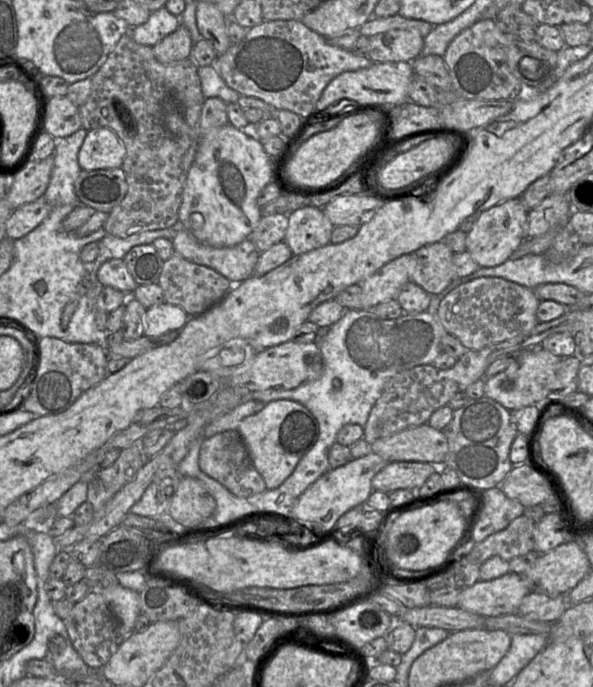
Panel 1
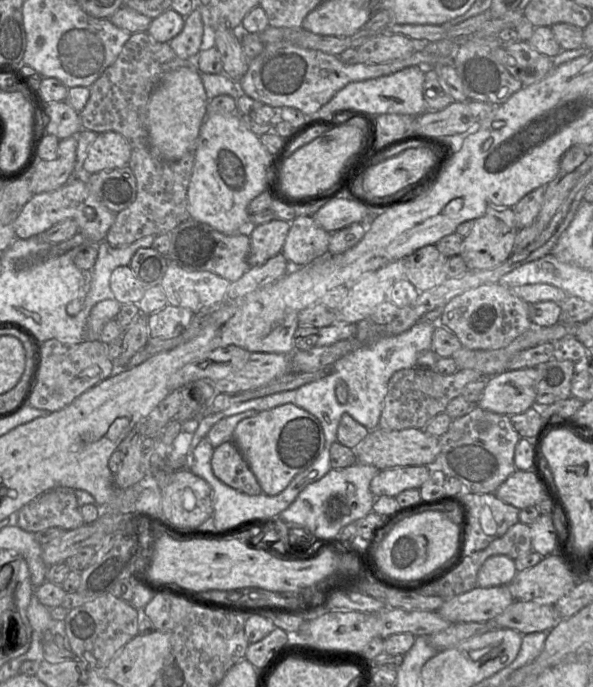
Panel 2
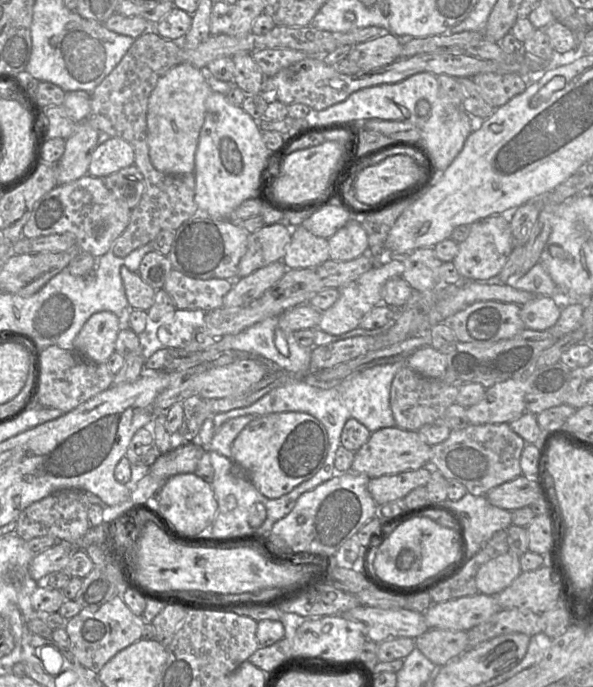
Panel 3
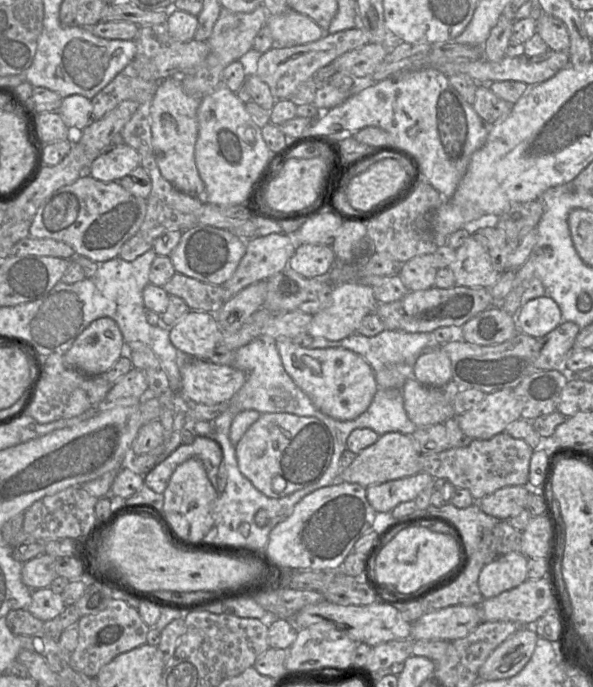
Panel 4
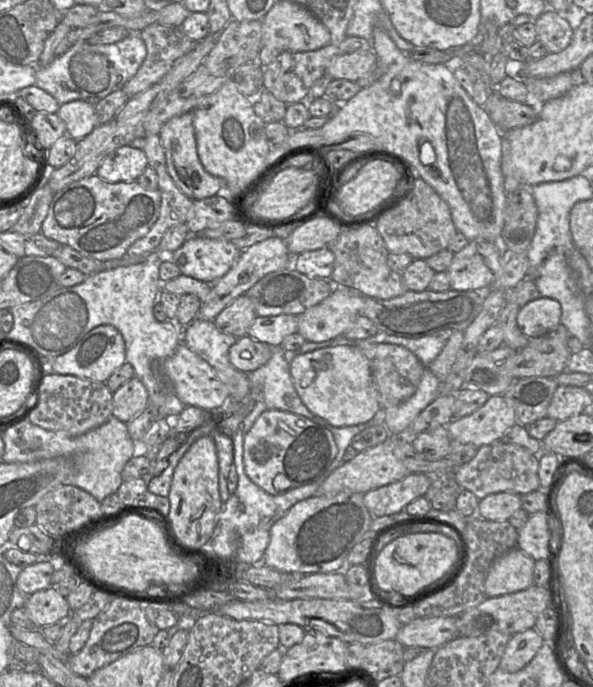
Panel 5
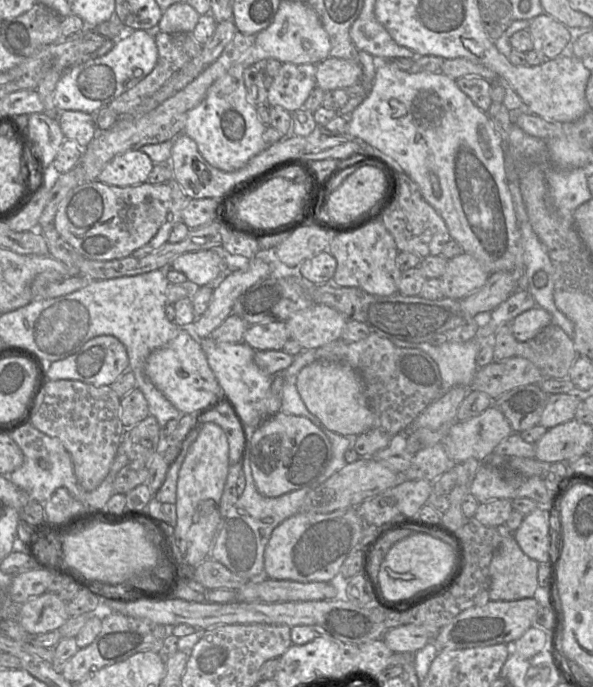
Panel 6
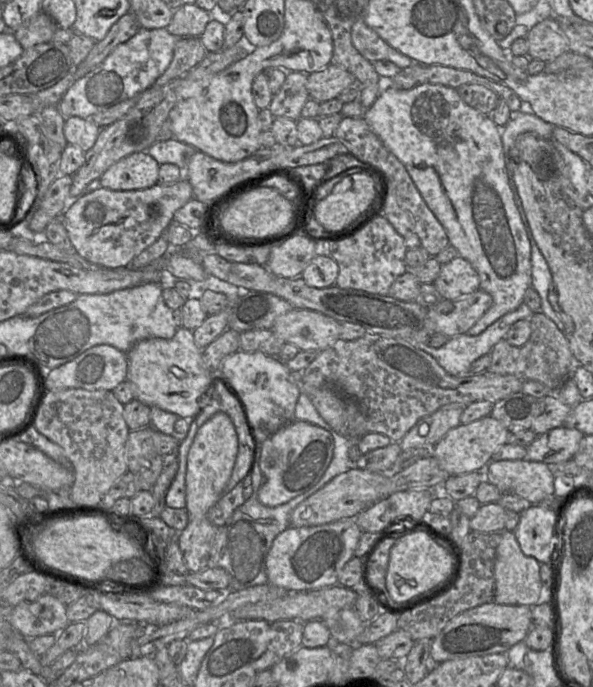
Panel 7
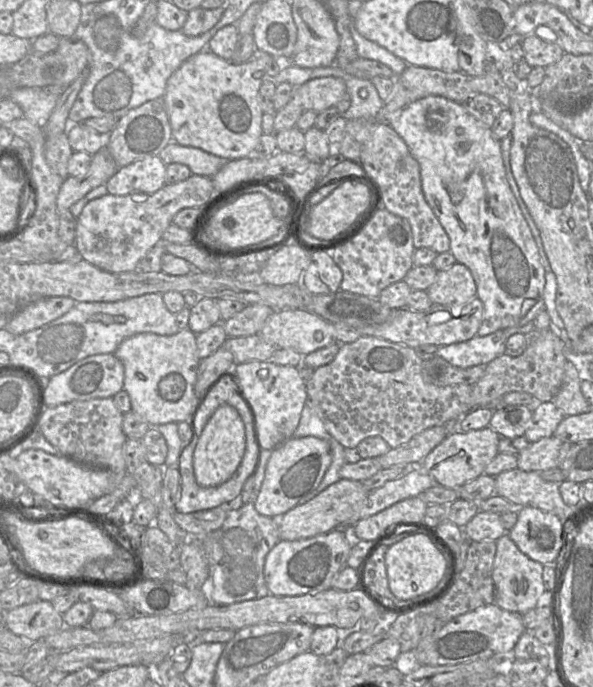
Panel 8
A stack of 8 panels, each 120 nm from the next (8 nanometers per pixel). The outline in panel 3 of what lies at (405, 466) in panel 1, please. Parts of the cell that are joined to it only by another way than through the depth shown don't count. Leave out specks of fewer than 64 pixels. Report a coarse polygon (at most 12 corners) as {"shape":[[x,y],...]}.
{"shape":[[429,465],[371,478],[377,505],[403,499],[431,478]]}

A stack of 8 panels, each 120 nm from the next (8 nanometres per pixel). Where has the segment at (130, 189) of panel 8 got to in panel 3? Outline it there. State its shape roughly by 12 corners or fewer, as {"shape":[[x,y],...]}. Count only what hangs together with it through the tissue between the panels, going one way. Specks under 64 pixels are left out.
{"shape":[[109,137],[98,144],[88,175],[105,178],[134,165],[132,145]]}

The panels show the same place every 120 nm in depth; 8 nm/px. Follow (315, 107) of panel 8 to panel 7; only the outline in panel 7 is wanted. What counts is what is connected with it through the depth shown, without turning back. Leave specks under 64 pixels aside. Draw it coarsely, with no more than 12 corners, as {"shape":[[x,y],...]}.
{"shape":[[330,63],[307,75],[309,98],[337,98],[355,81]]}

